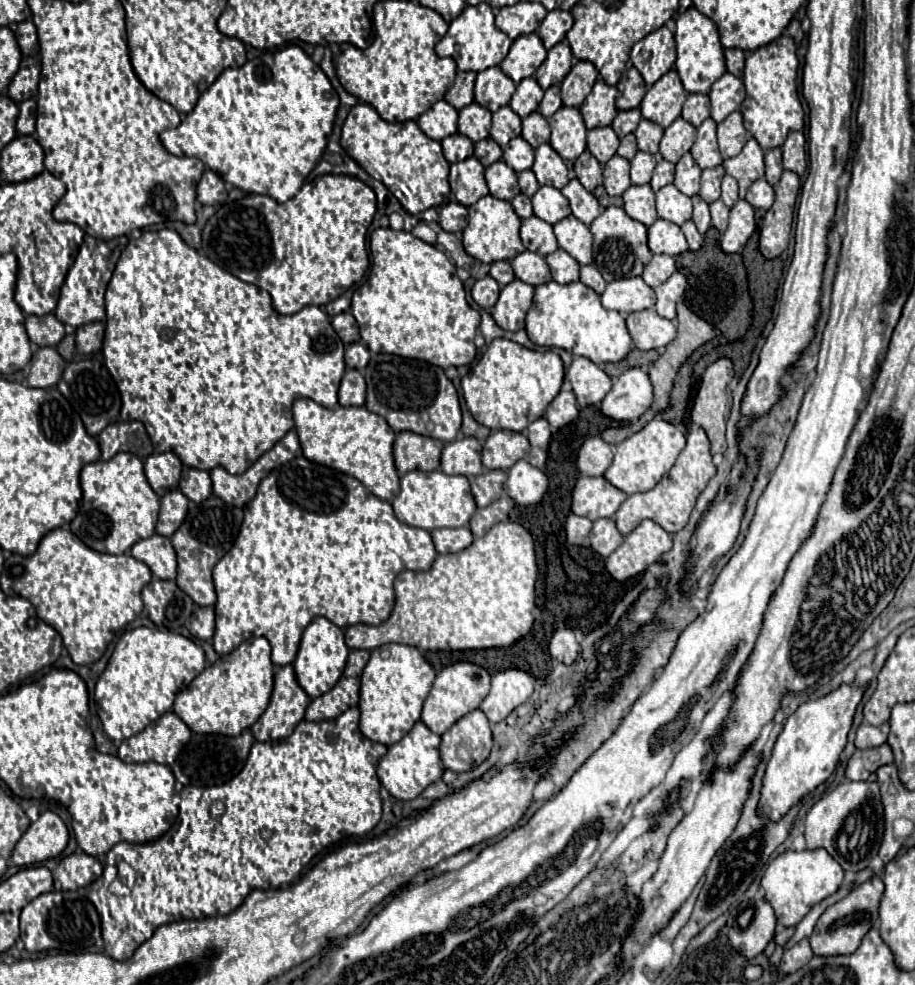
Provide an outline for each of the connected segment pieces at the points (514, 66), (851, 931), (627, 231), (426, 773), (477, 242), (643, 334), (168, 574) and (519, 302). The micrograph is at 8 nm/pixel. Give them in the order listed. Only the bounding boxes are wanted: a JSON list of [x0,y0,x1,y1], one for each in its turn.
[[501,33,547,83],[809,877,883,957],[593,207,651,279],[377,721,443,799],[463,195,525,263],[627,309,677,351],[131,535,177,581],[491,279,533,331]]

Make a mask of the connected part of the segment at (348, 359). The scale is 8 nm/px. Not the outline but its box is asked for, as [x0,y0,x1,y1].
[345,341,369,369]

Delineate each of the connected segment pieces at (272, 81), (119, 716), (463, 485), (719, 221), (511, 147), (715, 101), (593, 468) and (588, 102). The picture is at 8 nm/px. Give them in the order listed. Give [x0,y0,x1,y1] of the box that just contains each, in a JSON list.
[[161,45,339,203],[95,627,203,741],[393,471,477,531],[711,201,729,233],[503,137,533,173],[709,73,745,123],[577,437,613,475],[581,79,619,129]]

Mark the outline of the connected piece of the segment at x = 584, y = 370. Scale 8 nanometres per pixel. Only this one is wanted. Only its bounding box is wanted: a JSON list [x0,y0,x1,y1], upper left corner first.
[567,357,611,407]

